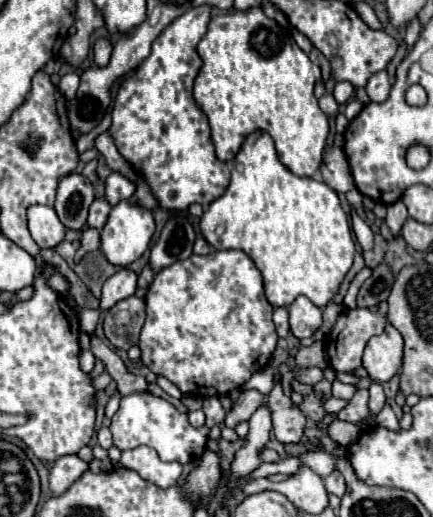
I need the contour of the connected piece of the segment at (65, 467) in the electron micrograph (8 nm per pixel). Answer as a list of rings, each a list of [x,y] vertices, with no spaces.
[[[64,455],[56,459],[56,463],[50,469],[52,495],[62,495],[86,469],[88,463],[82,461],[78,455]]]

